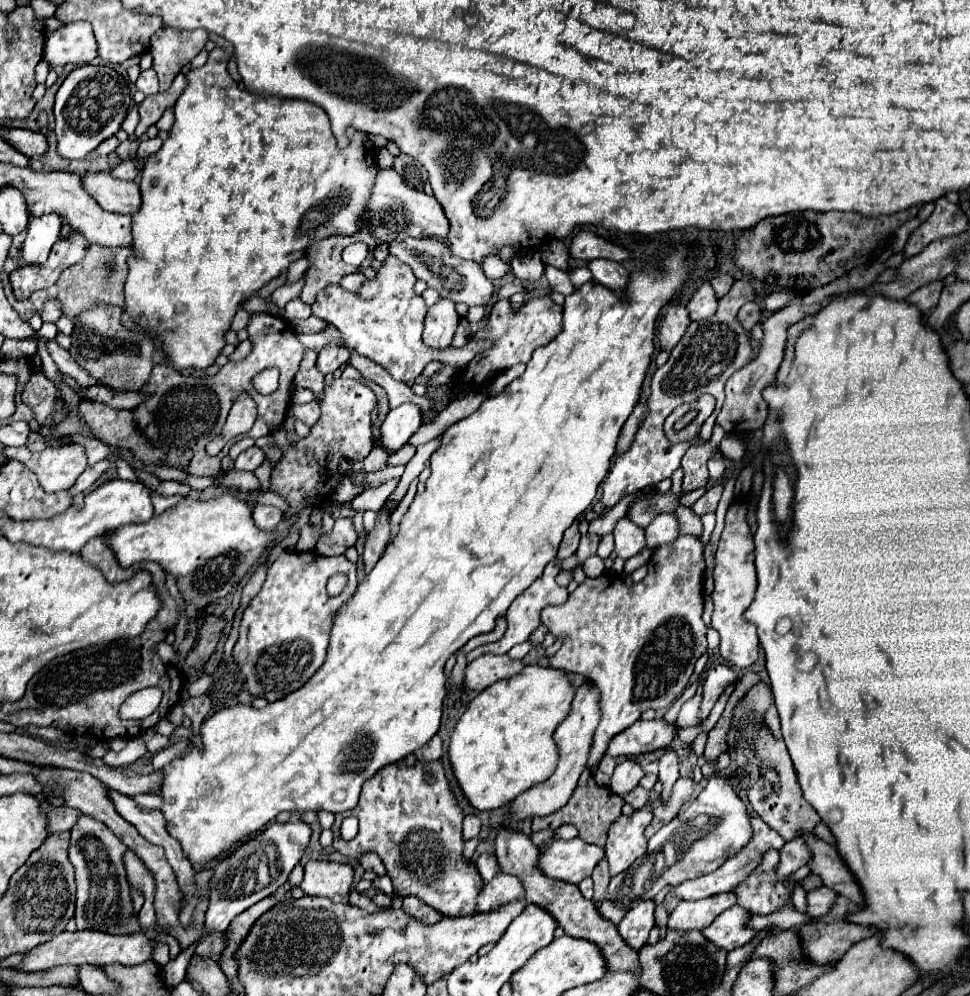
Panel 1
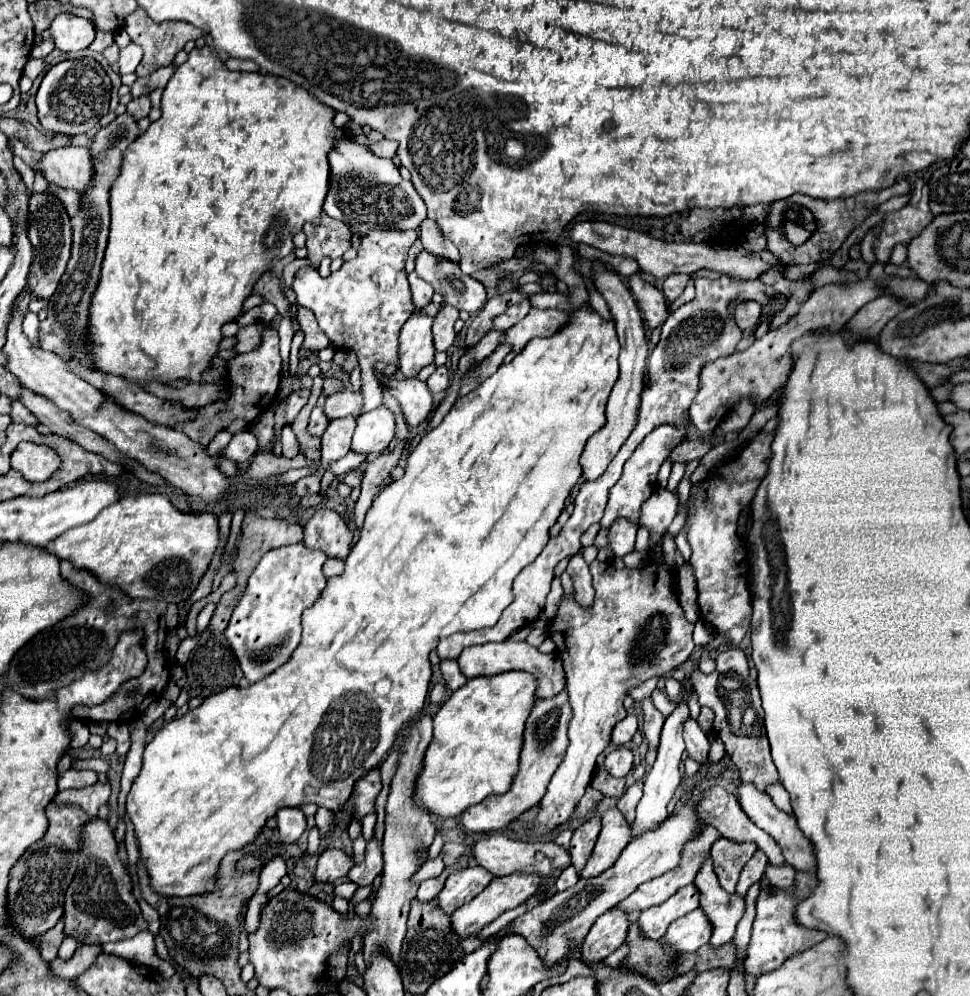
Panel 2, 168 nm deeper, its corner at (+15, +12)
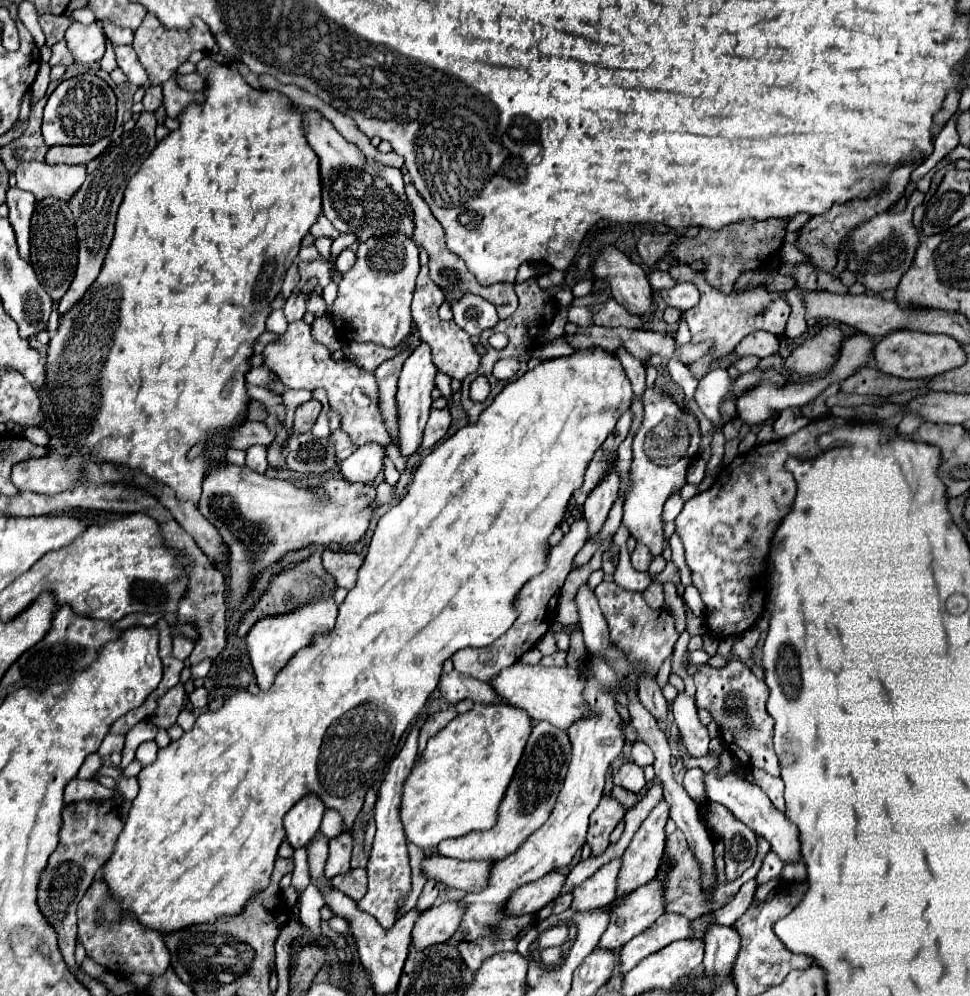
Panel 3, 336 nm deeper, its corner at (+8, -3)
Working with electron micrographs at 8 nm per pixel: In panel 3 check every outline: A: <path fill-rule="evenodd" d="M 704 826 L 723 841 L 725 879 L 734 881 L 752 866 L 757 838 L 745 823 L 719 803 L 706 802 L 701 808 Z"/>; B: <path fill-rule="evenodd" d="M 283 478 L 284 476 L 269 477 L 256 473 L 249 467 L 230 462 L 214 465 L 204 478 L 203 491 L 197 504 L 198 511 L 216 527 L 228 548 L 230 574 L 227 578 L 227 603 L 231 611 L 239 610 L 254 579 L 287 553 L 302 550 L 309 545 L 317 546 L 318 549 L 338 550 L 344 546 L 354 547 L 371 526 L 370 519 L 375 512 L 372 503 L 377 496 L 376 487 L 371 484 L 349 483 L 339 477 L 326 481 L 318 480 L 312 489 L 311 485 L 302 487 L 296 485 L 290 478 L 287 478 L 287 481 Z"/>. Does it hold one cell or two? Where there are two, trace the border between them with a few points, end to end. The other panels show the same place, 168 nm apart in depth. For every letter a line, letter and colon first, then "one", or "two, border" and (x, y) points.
A: one
B: one

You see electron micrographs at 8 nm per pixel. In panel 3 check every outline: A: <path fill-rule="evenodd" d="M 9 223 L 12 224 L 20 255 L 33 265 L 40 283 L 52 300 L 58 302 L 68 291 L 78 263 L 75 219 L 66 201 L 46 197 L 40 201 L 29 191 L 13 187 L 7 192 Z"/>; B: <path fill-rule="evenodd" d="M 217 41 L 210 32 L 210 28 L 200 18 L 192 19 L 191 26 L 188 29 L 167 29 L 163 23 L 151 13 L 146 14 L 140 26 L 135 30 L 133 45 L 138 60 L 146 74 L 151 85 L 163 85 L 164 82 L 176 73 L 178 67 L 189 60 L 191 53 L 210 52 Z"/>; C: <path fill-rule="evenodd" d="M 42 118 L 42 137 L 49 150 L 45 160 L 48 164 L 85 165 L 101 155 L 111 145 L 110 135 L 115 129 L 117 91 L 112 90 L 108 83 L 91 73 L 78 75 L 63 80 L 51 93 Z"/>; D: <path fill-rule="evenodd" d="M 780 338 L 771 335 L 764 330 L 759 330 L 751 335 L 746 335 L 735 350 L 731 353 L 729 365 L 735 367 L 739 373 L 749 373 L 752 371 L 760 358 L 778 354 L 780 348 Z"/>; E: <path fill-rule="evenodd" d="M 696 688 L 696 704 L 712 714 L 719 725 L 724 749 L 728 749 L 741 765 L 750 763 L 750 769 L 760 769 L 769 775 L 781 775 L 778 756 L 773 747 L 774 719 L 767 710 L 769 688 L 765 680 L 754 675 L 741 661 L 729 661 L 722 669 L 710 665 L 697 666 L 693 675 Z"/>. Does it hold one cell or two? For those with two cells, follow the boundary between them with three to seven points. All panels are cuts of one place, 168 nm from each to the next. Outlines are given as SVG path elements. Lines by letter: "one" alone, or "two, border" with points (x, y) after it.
A: two, border (37, 201), (30, 219), (29, 259)
B: one
C: two, border (109, 138), (104, 136), (89, 144), (54, 144), (49, 147)
D: two, border (759, 358), (749, 355), (732, 359)
E: one

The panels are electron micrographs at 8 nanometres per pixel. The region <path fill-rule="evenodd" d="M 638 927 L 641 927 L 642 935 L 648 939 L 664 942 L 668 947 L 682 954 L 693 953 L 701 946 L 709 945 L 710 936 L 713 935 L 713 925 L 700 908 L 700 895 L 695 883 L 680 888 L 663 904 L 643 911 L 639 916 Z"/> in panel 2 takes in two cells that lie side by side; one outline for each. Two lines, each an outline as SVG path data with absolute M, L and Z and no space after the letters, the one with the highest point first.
M695 883L677 890L663 904L647 908L639 916L638 927L648 939L660 941L673 921L700 907L700 895Z
M699 907L673 921L660 941L676 952L693 953L701 946L709 945L711 935L713 935L713 925Z

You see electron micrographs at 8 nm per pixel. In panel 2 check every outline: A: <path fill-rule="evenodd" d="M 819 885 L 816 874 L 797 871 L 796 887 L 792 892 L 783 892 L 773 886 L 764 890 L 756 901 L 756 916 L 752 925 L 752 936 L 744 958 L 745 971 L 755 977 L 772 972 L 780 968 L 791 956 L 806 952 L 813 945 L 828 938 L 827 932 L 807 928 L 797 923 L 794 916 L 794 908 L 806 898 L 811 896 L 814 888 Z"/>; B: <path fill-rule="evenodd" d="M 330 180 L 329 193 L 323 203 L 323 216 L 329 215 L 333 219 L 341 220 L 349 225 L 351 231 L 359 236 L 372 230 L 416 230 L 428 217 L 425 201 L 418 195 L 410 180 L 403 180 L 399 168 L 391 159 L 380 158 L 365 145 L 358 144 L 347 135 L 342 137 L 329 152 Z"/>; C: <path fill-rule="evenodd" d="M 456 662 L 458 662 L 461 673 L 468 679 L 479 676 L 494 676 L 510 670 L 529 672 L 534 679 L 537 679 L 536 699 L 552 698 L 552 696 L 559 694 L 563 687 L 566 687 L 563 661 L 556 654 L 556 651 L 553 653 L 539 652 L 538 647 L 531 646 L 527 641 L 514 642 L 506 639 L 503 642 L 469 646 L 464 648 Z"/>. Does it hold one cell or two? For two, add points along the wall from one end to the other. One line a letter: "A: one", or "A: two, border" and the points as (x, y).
A: one
B: one
C: one

